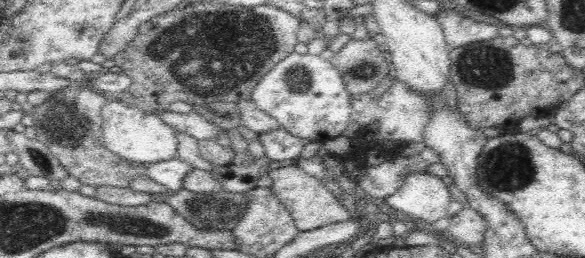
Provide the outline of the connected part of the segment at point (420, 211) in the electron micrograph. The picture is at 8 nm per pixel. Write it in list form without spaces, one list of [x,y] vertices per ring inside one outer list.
[[[412,172],[406,176],[400,190],[384,200],[386,209],[398,212],[399,217],[409,220],[420,220],[422,223],[433,223],[447,216],[448,206],[453,199],[450,192],[450,182],[437,175],[425,172]]]

